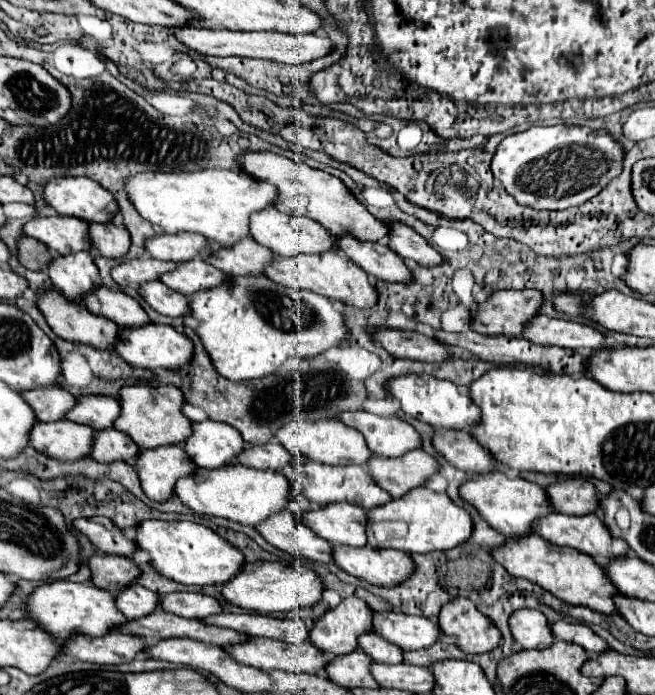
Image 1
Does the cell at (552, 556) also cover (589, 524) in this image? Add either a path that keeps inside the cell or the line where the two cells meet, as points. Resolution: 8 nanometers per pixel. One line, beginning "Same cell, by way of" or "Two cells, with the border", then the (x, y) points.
Two cells, with the border (533, 533), (541, 535), (547, 542), (553, 543), (555, 546), (574, 548), (580, 551), (580, 553), (589, 555), (599, 564), (604, 565)

